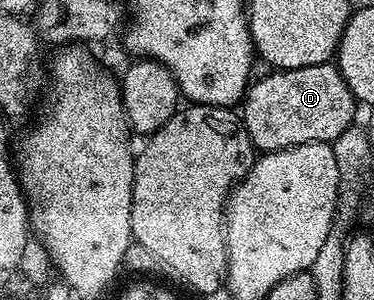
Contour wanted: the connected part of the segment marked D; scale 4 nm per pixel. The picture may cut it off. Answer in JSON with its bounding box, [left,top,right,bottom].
[242,61,358,152]

